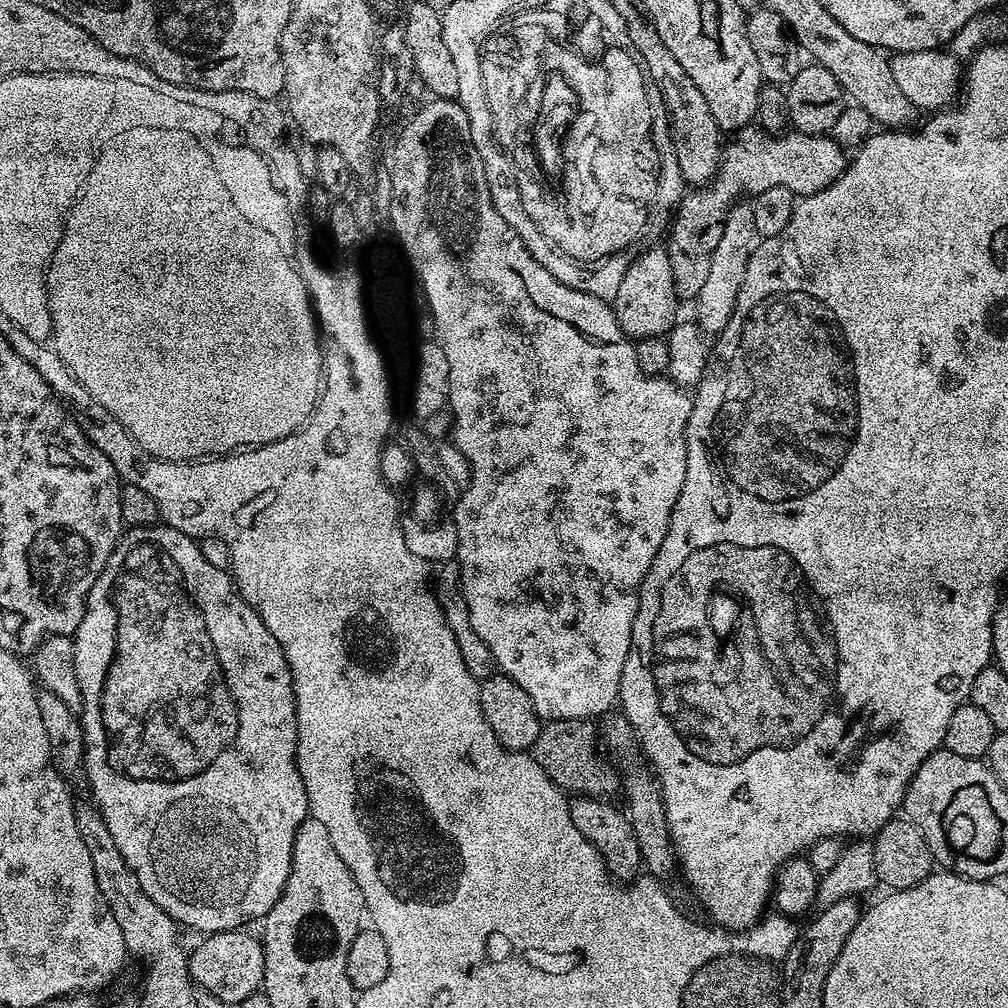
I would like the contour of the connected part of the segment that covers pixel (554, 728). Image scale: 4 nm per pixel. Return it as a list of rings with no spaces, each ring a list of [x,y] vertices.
[[[549,720],[541,727],[530,755],[565,793],[612,798],[621,787],[617,769],[606,759],[598,743],[598,728],[595,723],[586,720]]]

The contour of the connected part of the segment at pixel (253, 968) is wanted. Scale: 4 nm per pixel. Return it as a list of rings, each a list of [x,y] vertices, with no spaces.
[[[248,930],[213,932],[205,935],[196,950],[188,952],[188,972],[193,982],[205,988],[225,1006],[237,1006],[264,983],[264,946]]]

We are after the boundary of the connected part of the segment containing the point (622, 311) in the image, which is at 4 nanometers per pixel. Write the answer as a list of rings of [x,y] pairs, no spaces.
[[[667,247],[648,248],[637,260],[633,259],[626,274],[622,274],[622,282],[618,282],[618,294],[612,296],[610,303],[618,326],[629,338],[660,338],[671,330],[678,320],[678,297]]]

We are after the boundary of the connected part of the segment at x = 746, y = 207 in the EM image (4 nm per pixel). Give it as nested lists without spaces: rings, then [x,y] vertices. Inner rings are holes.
[[[737,202],[733,204],[728,217],[724,220],[722,238],[718,238],[718,246],[710,254],[710,274],[702,285],[702,290],[694,298],[696,304],[695,323],[705,334],[719,334],[728,325],[734,306],[738,302],[738,290],[742,290],[742,278],[746,278],[748,259],[752,257],[758,237],[754,230],[754,210],[751,203]]]

